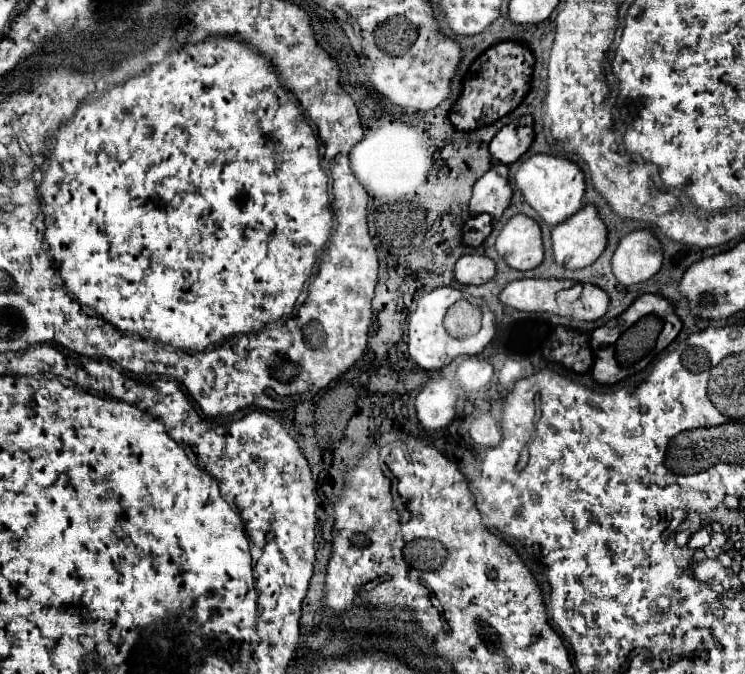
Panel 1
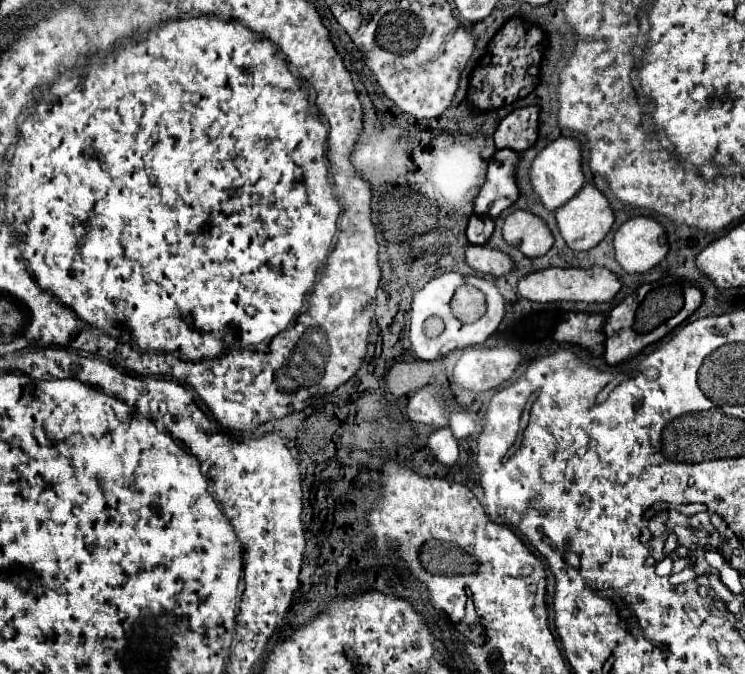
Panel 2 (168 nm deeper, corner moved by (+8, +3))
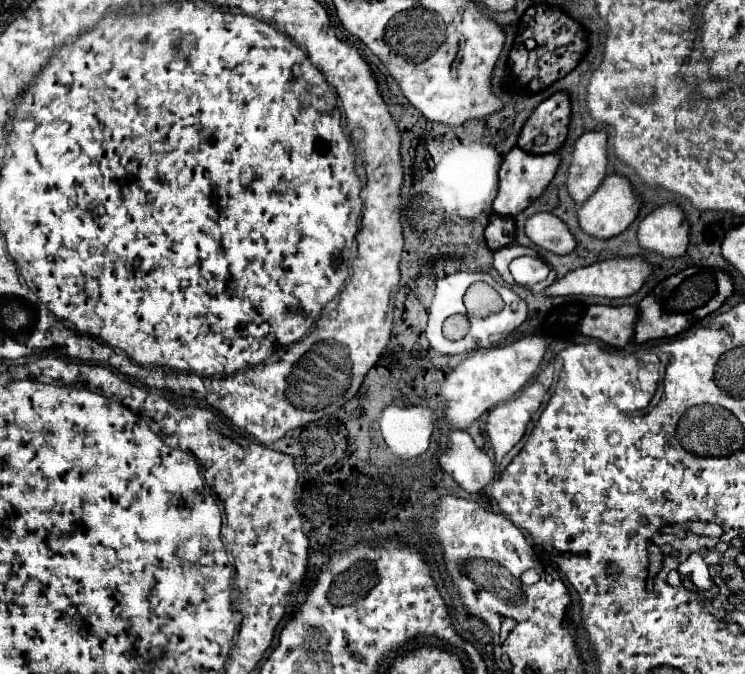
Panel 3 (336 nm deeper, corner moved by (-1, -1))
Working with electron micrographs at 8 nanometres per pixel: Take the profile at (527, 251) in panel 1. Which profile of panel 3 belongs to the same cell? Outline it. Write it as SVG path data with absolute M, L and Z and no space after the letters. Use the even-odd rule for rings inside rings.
M536 213L526 221L526 235L546 251L566 255L574 251L576 239L566 229L566 223L558 219L554 213Z

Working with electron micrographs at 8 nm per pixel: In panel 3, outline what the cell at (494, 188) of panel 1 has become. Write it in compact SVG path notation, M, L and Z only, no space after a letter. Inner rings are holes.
M514 147L500 169L500 189L498 195L494 199L494 211L500 215L508 215L508 217L516 217L520 211L524 211L532 201L536 201L544 189L550 185L550 181L554 179L556 171L560 165L560 155L558 153L550 153L550 155L532 155L522 151L520 147Z

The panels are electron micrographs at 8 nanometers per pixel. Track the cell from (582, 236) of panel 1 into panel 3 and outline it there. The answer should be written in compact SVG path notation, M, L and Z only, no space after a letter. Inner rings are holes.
M608 175L604 179L604 183L598 187L598 191L578 209L580 227L592 237L610 239L610 237L618 235L618 233L622 233L638 217L640 207L642 207L642 201L634 193L632 183L622 175Z

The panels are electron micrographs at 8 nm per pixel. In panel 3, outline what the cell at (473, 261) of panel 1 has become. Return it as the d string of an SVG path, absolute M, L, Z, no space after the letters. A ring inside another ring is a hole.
M510 245L510 247L504 247L504 249L494 253L494 267L504 277L504 281L510 283L510 285L514 285L514 279L512 279L510 271L508 271L508 265L510 265L512 259L516 259L520 255L534 255L534 249L522 247L522 245Z

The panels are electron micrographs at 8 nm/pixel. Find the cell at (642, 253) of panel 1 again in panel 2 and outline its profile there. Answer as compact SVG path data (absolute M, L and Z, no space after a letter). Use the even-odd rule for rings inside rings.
M633 217L615 233L615 259L625 273L645 273L669 251L663 227L649 217Z

